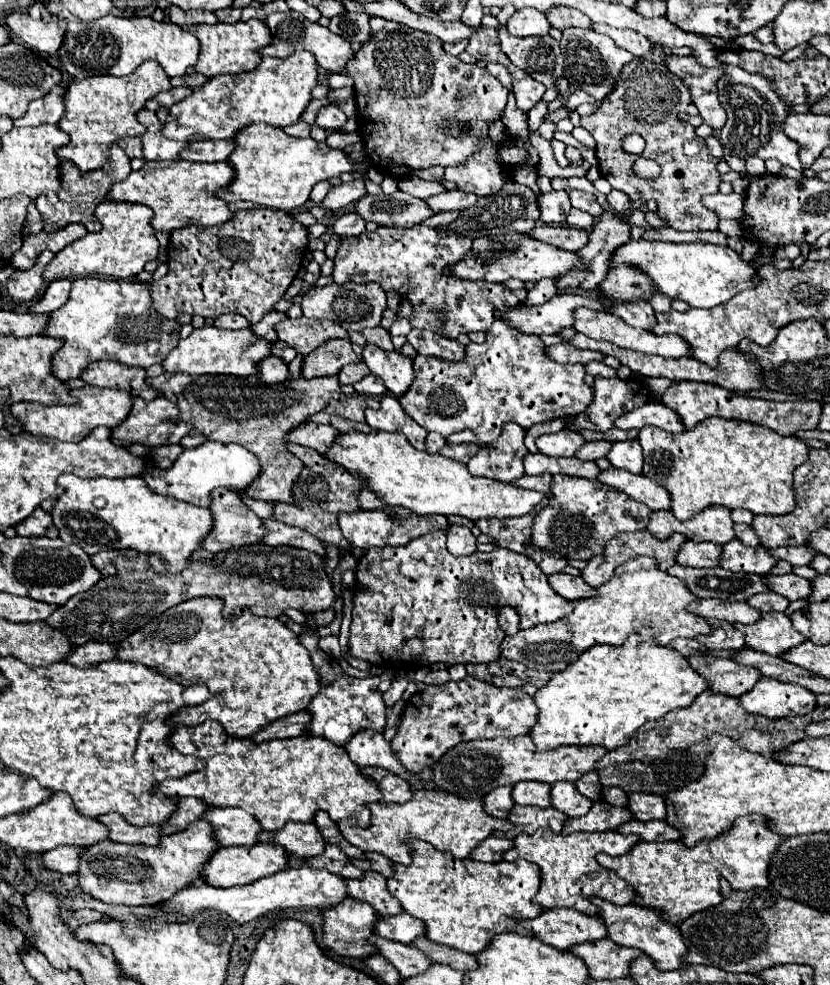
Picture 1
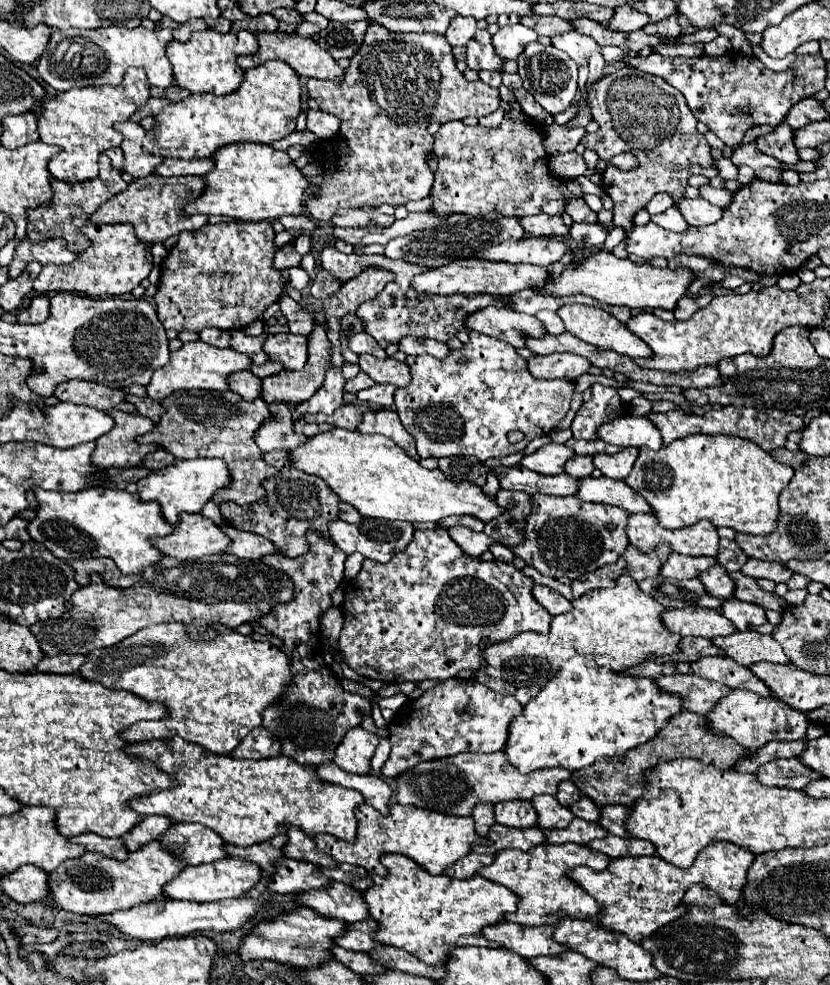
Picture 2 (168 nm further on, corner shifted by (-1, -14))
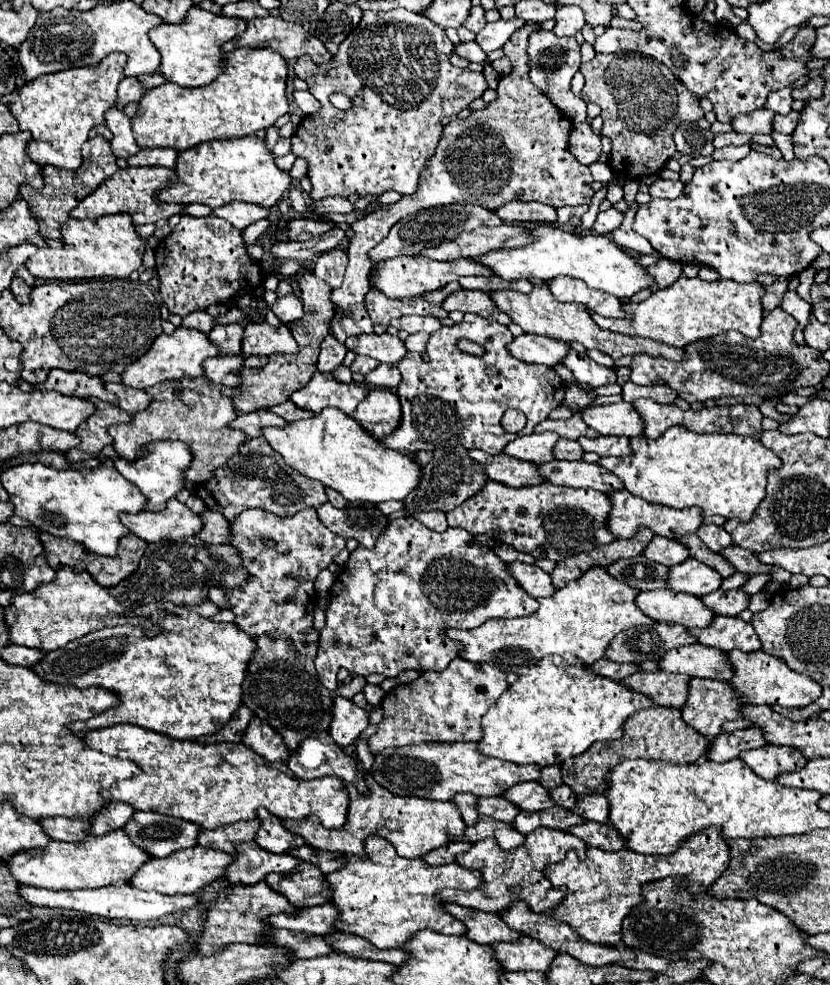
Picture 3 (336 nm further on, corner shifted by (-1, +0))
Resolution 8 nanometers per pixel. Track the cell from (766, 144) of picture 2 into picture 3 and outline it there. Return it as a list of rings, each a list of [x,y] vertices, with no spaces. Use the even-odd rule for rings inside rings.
[[[760,109],[758,113],[734,117],[732,127],[738,133],[748,133],[748,135],[770,135],[772,133],[772,123],[774,123],[774,113],[770,109]]]

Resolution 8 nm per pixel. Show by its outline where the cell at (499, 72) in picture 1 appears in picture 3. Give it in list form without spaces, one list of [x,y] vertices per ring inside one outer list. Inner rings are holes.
[[[470,41],[470,43],[460,43],[456,45],[454,53],[458,53],[460,57],[472,61],[472,63],[478,63],[478,65],[486,65],[486,53],[480,49],[480,45],[476,41]]]

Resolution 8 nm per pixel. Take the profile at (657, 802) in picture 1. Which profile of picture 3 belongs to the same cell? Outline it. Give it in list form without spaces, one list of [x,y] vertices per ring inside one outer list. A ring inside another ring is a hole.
[[[590,795],[590,797],[580,797],[576,805],[576,813],[582,815],[588,821],[598,821],[598,823],[608,823],[610,821],[610,803],[606,795]]]

